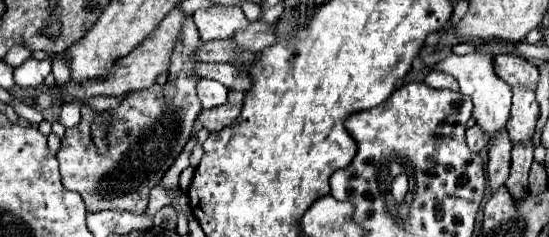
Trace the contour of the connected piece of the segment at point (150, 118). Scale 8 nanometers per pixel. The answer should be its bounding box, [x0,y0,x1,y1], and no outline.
[57,16,201,214]

